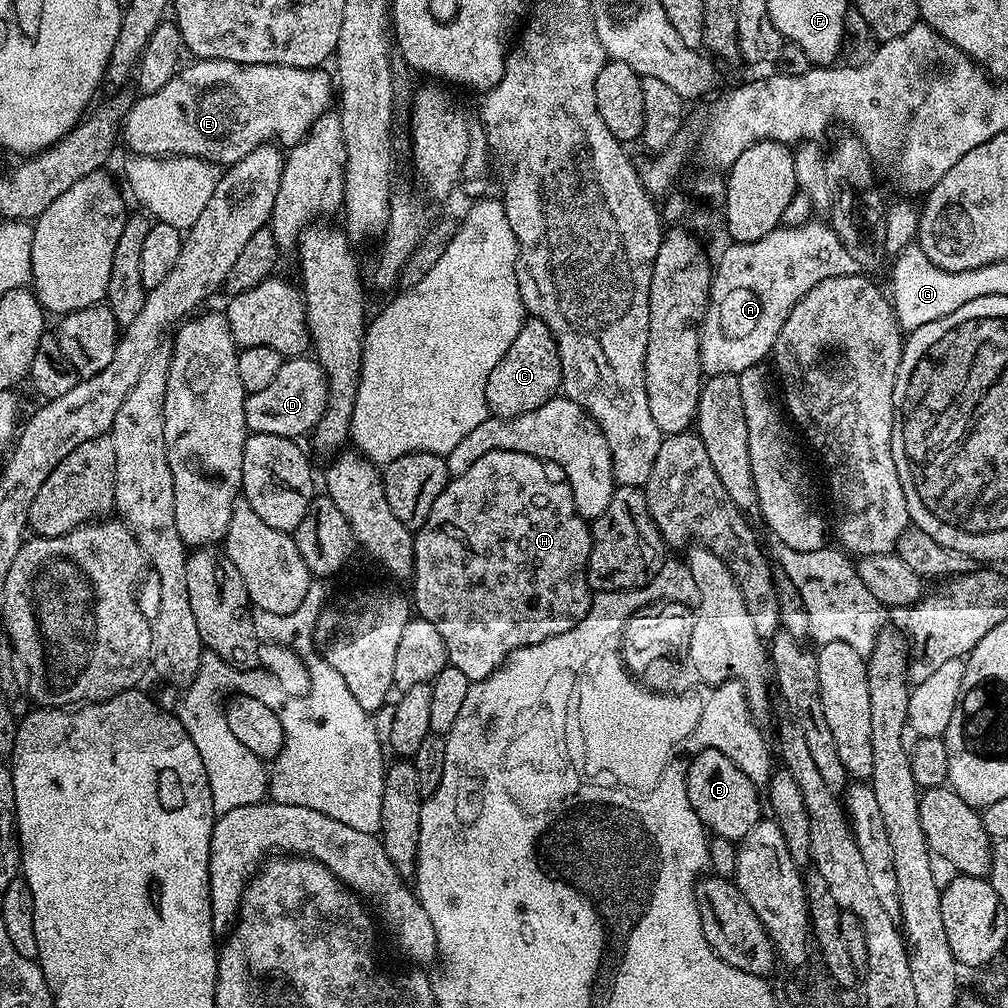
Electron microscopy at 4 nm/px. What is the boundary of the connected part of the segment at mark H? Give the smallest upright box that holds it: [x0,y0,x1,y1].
[410,450,594,682]

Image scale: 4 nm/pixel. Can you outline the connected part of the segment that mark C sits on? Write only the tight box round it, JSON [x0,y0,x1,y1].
[486,319,560,420]

